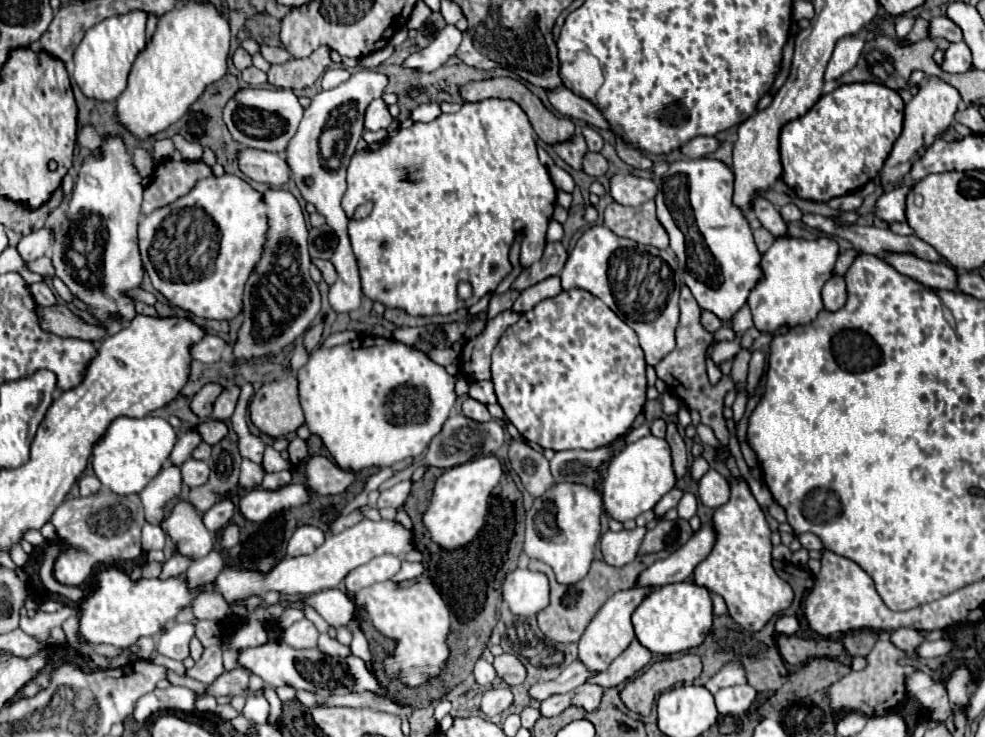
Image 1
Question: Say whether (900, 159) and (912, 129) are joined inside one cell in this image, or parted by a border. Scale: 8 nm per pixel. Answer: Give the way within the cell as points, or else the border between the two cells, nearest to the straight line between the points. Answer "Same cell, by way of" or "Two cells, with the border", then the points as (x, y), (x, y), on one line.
Same cell, by way of (906, 144)

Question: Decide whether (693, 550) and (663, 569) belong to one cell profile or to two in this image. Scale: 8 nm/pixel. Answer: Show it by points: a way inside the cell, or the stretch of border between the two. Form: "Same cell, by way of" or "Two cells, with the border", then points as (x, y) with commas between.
Same cell, by way of (680, 563)

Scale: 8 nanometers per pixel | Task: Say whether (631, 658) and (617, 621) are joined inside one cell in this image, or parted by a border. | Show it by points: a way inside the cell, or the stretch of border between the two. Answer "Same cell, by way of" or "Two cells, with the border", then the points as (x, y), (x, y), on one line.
Two cells, with the border (600, 673), (607, 670), (627, 650), (629, 644), (636, 639)

